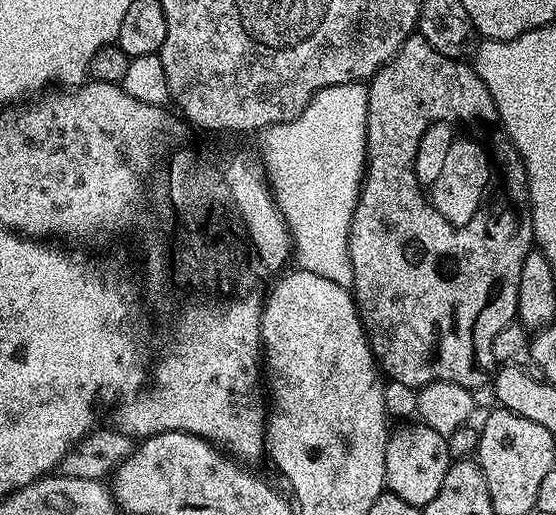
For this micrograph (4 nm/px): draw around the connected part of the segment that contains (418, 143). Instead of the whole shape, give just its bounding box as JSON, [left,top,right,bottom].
[347,33,535,389]

